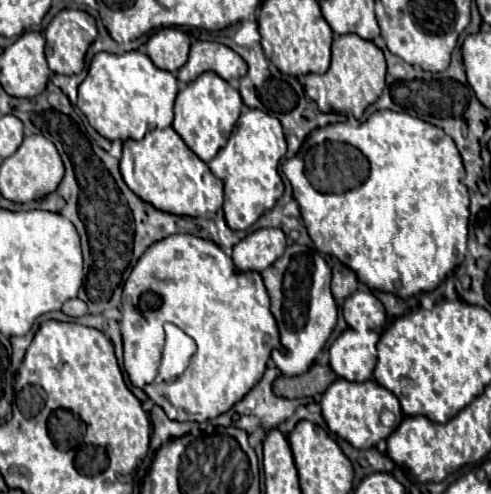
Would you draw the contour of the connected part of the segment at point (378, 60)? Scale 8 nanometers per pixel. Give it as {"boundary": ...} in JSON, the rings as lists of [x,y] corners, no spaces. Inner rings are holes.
{"boundary":[[[336,34],[332,42],[332,64],[326,74],[308,74],[304,88],[306,94],[318,104],[322,112],[340,112],[360,118],[364,110],[382,94],[386,82],[386,60],[382,50],[356,34]]]}

